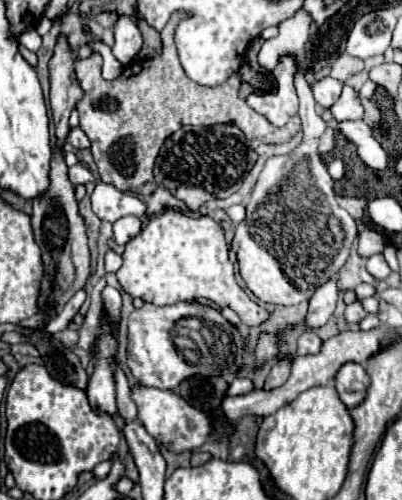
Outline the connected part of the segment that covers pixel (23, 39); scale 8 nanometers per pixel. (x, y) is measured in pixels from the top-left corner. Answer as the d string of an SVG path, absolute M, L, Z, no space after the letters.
M29 30L29 32L23 32L23 34L19 36L19 42L21 42L25 48L29 48L31 52L37 52L39 46L41 46L41 36L39 36L35 30Z

